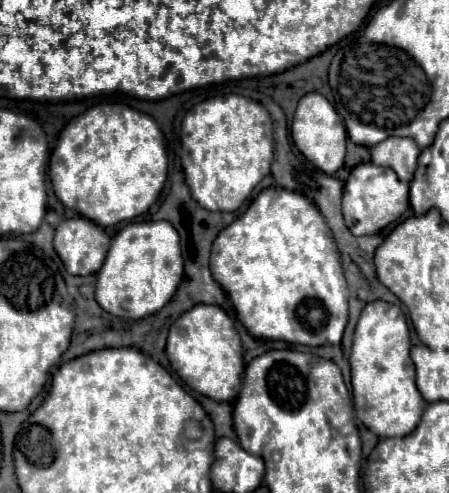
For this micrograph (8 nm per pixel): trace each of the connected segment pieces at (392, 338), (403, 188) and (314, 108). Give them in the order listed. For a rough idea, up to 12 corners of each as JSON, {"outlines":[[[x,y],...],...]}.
{"outlines":[[[364,306],[350,354],[358,420],[408,436],[424,412],[404,312]],[[372,162],[352,168],[342,214],[354,236],[408,210],[408,184]],[[312,92],[292,120],[296,148],[322,172],[342,168],[346,128]]]}

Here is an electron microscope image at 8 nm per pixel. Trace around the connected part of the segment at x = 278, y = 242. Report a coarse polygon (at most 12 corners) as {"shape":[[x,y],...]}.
{"shape":[[262,190],[210,270],[252,336],[340,344],[348,288],[324,216]]}

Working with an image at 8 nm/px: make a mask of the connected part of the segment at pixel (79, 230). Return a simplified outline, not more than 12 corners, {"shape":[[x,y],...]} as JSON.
{"shape":[[82,216],[62,220],[54,250],[66,270],[100,270],[110,236]]}

